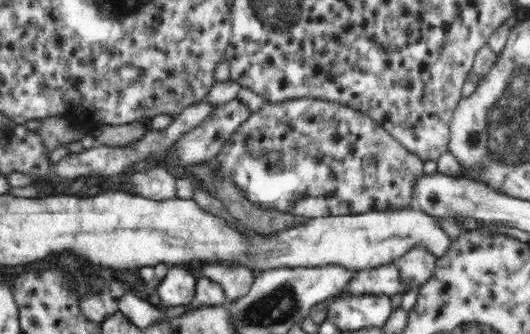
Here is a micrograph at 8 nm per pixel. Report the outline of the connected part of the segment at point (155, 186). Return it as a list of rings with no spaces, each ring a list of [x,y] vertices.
[[[161,164],[159,166],[152,167],[148,171],[137,172],[131,175],[132,181],[128,184],[128,189],[130,193],[135,195],[140,195],[146,199],[154,201],[164,201],[167,199],[174,199],[176,196],[176,177],[171,174],[167,169],[166,164]]]

